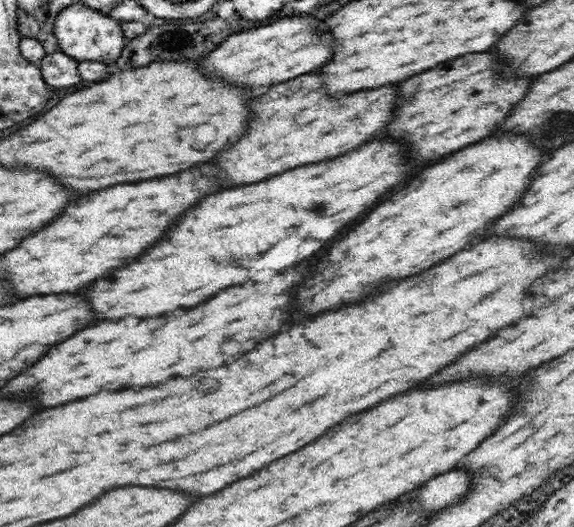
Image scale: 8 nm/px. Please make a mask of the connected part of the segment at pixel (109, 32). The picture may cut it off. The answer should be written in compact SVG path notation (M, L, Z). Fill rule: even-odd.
M81 1L70 4L60 11L54 22L54 34L64 54L76 59L112 62L116 60L123 48L123 32L120 22L109 14L104 14L86 6Z

